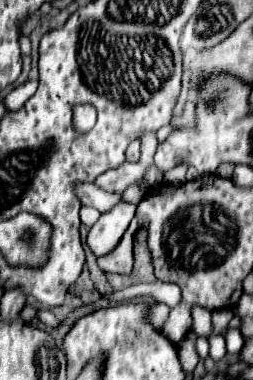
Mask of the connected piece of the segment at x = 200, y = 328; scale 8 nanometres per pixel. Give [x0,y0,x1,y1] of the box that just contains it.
[192,304,212,338]

